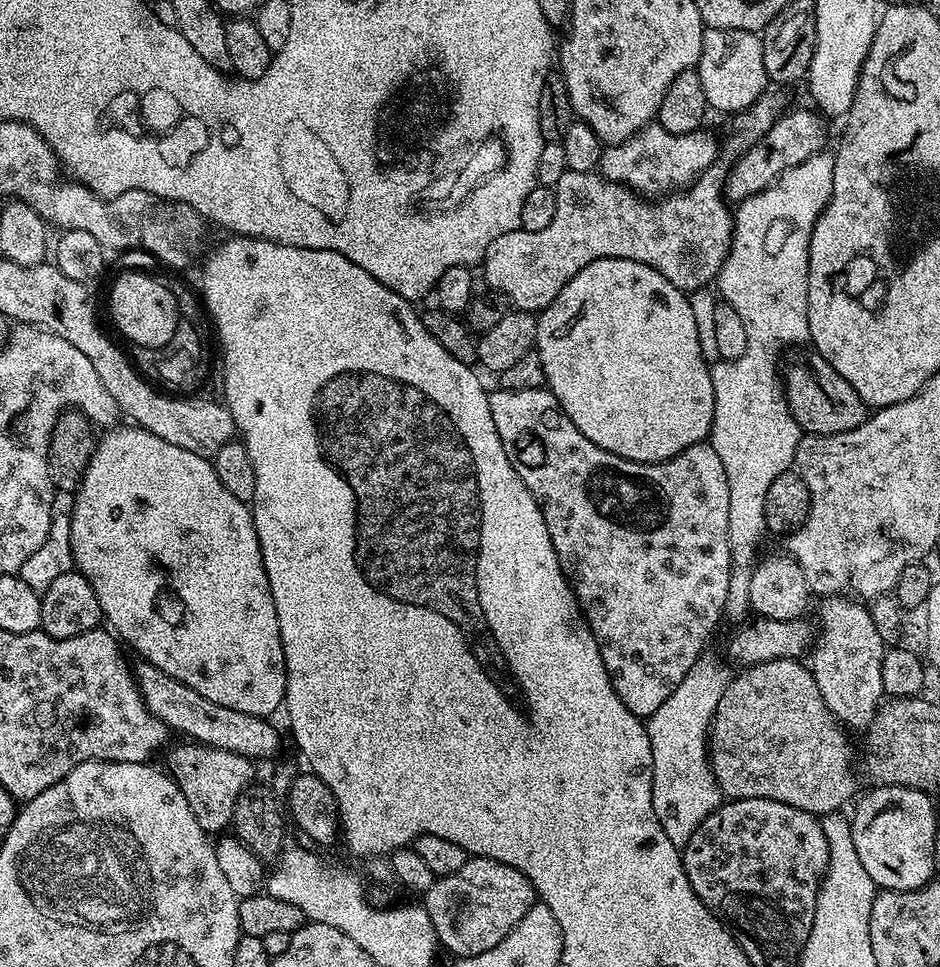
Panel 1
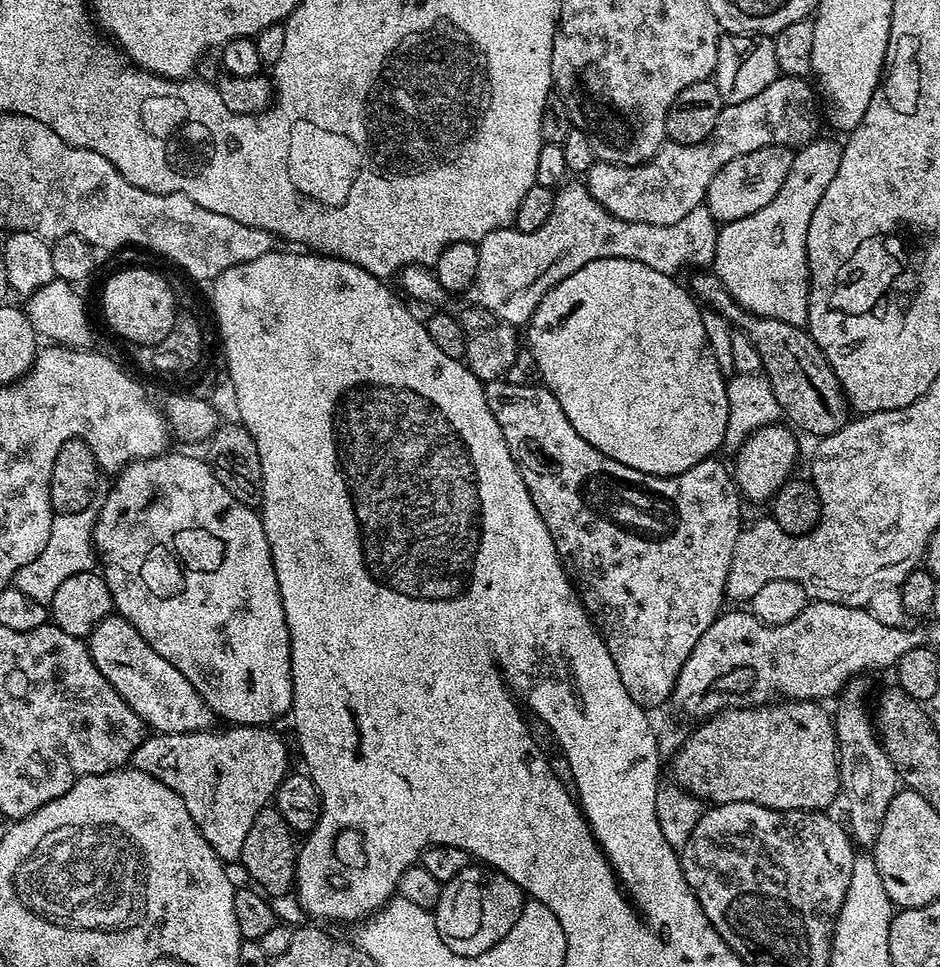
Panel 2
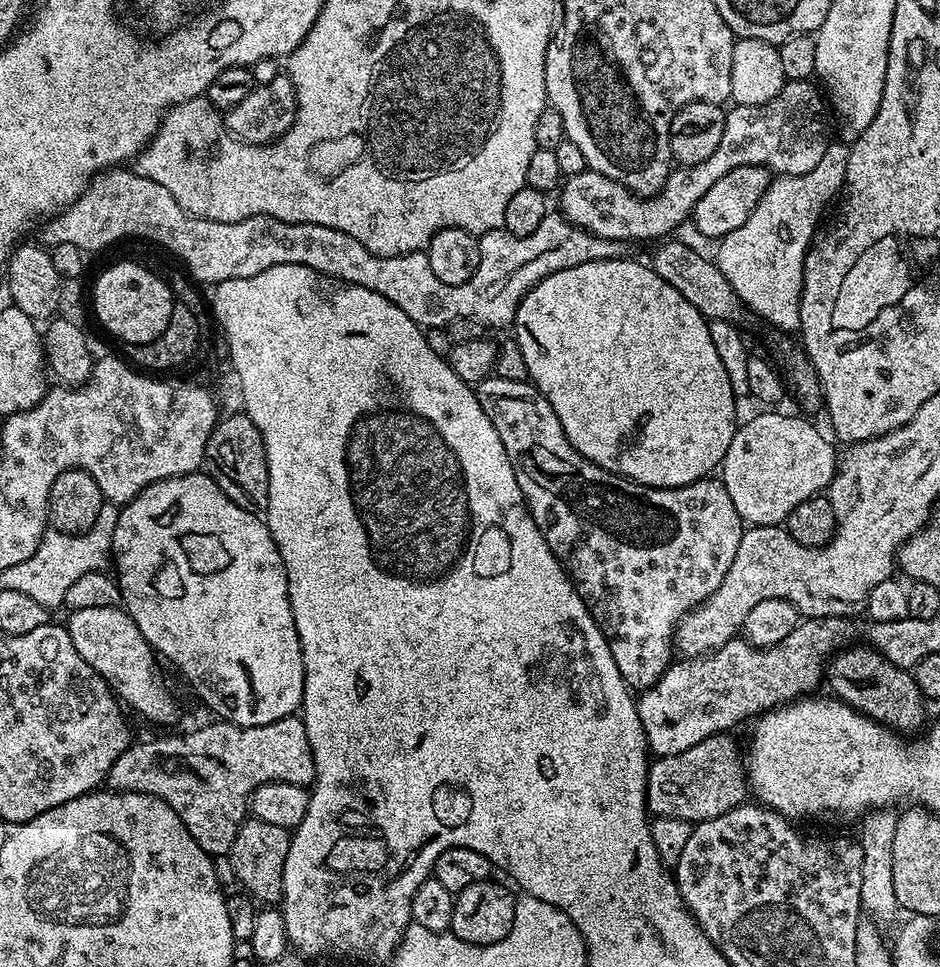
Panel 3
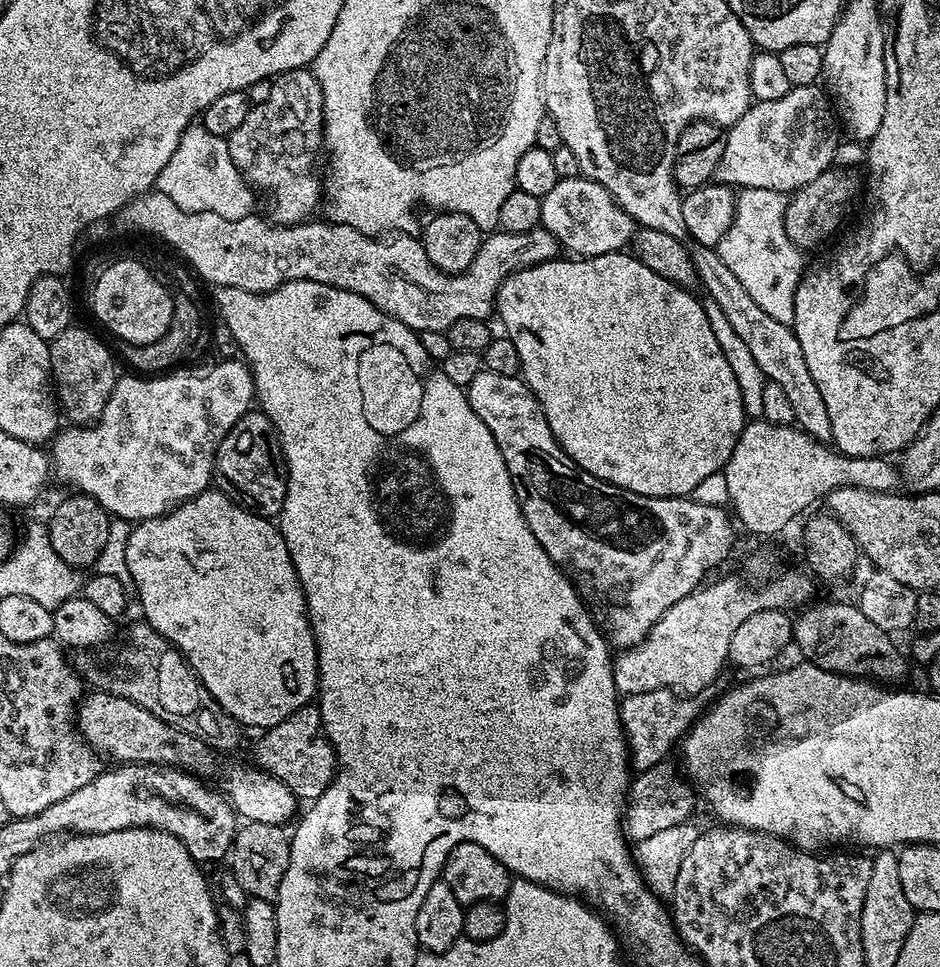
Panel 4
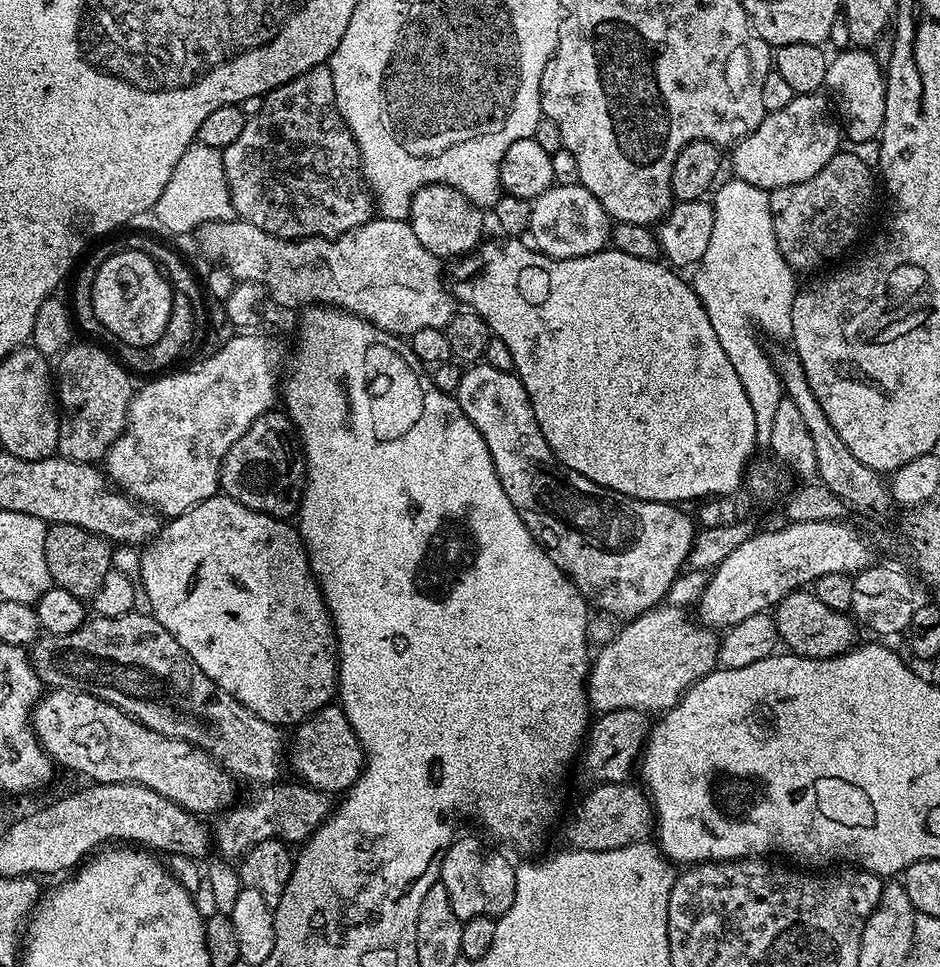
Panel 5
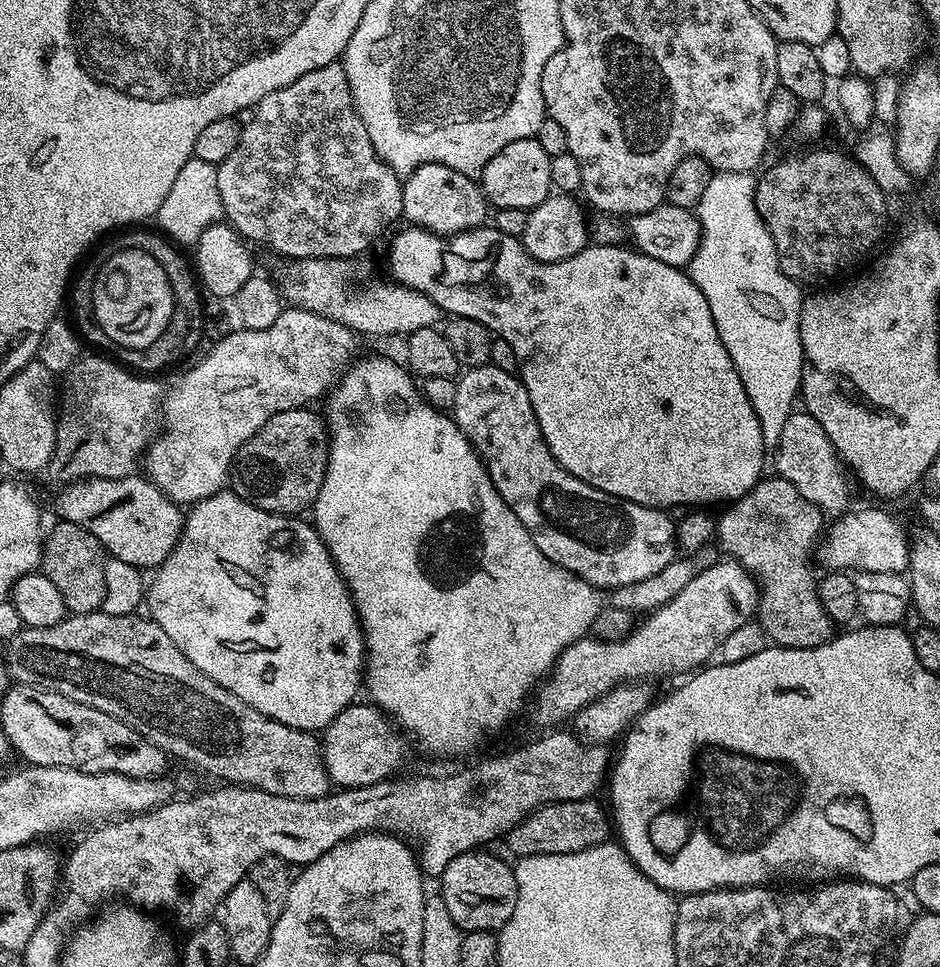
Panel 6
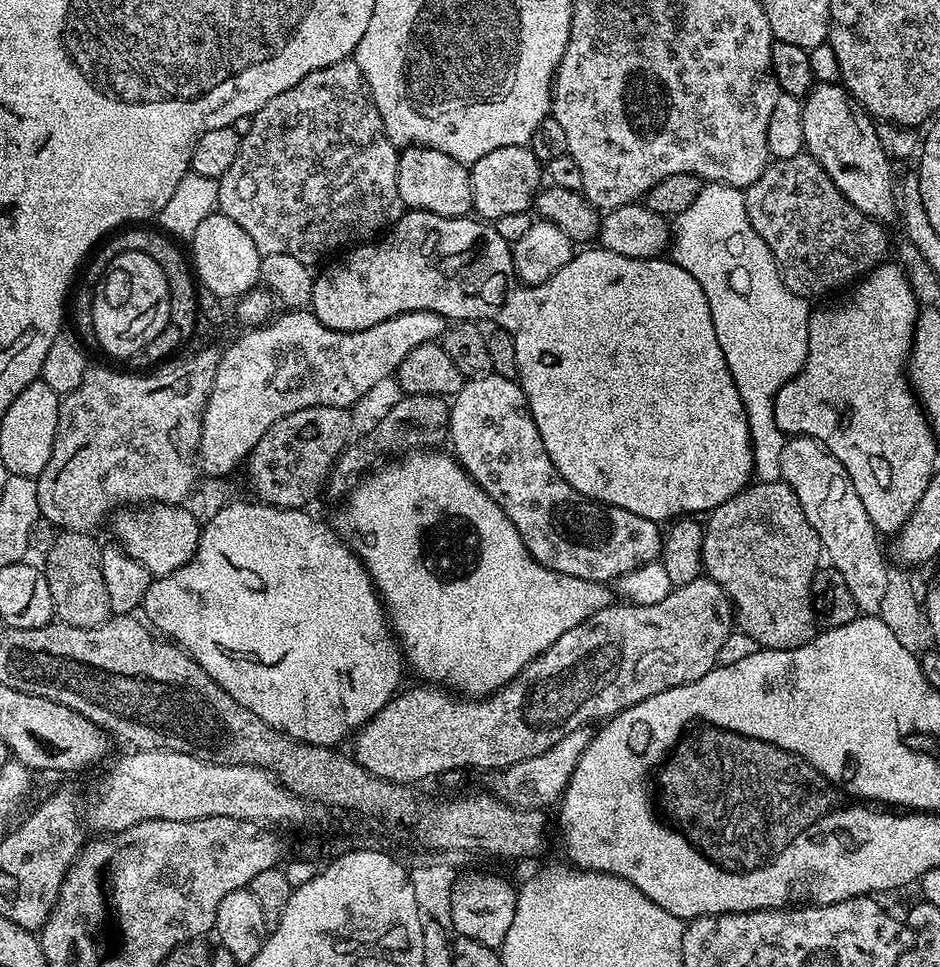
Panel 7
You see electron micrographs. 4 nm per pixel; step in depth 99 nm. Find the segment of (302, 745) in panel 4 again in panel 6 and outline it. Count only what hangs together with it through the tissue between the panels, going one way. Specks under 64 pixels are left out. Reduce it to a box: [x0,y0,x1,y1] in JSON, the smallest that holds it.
[322,703,405,788]

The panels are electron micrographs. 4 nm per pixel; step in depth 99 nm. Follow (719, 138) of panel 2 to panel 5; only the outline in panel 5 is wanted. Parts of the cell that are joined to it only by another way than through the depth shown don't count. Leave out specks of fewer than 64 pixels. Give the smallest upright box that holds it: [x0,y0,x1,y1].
[527,94,842,260]

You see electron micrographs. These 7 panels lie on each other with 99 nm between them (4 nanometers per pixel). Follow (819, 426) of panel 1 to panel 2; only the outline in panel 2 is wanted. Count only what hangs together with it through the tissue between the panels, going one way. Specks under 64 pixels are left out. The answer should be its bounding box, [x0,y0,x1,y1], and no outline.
[690,270,850,438]

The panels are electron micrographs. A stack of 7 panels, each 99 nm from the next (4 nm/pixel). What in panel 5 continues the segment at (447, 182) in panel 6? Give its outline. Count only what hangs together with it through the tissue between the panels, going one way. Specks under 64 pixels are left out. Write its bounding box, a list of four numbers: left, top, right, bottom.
[407,184,484,258]

